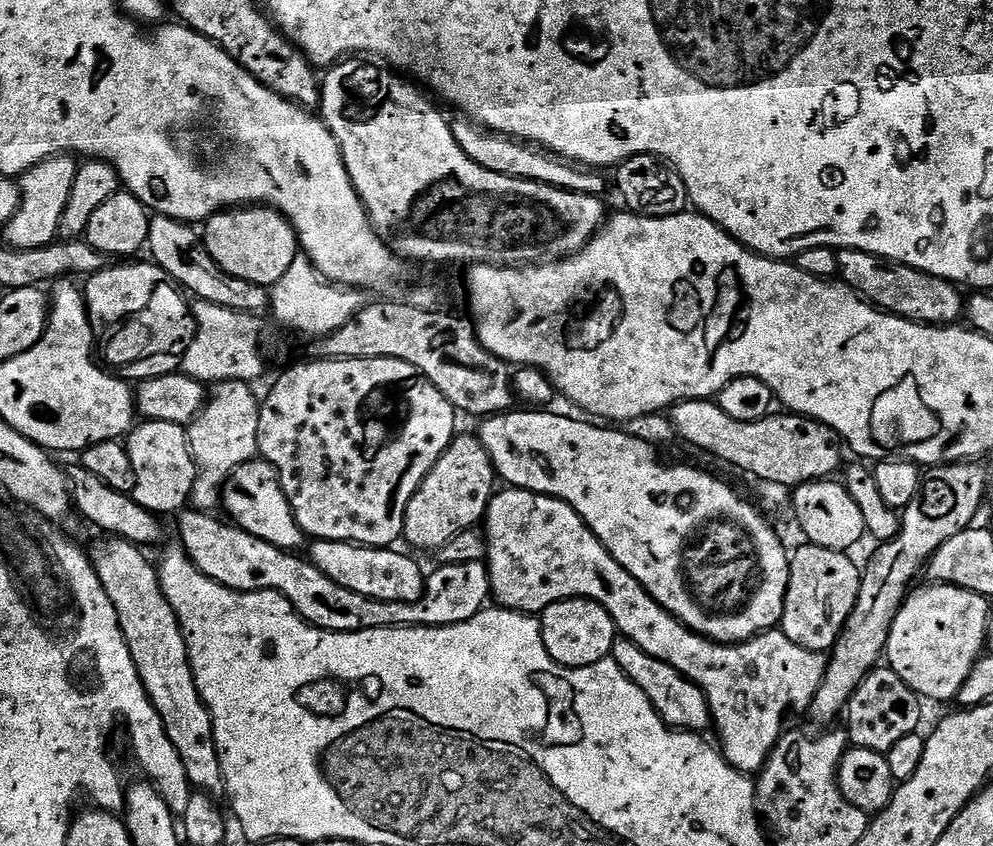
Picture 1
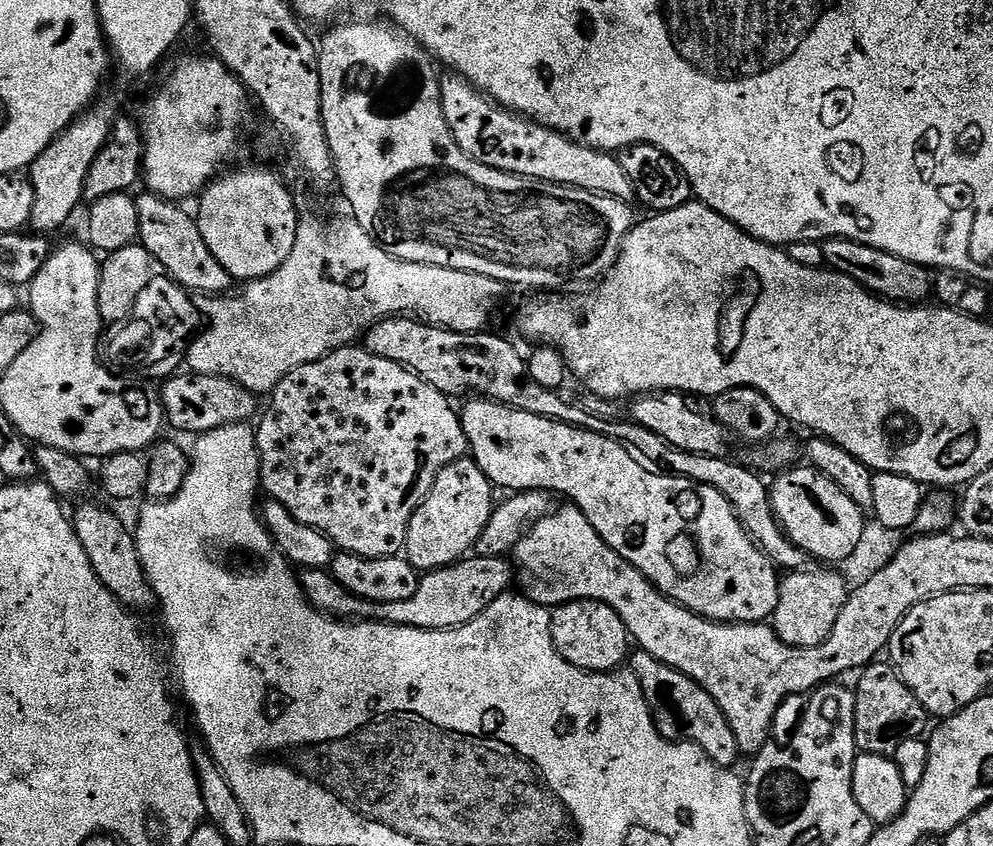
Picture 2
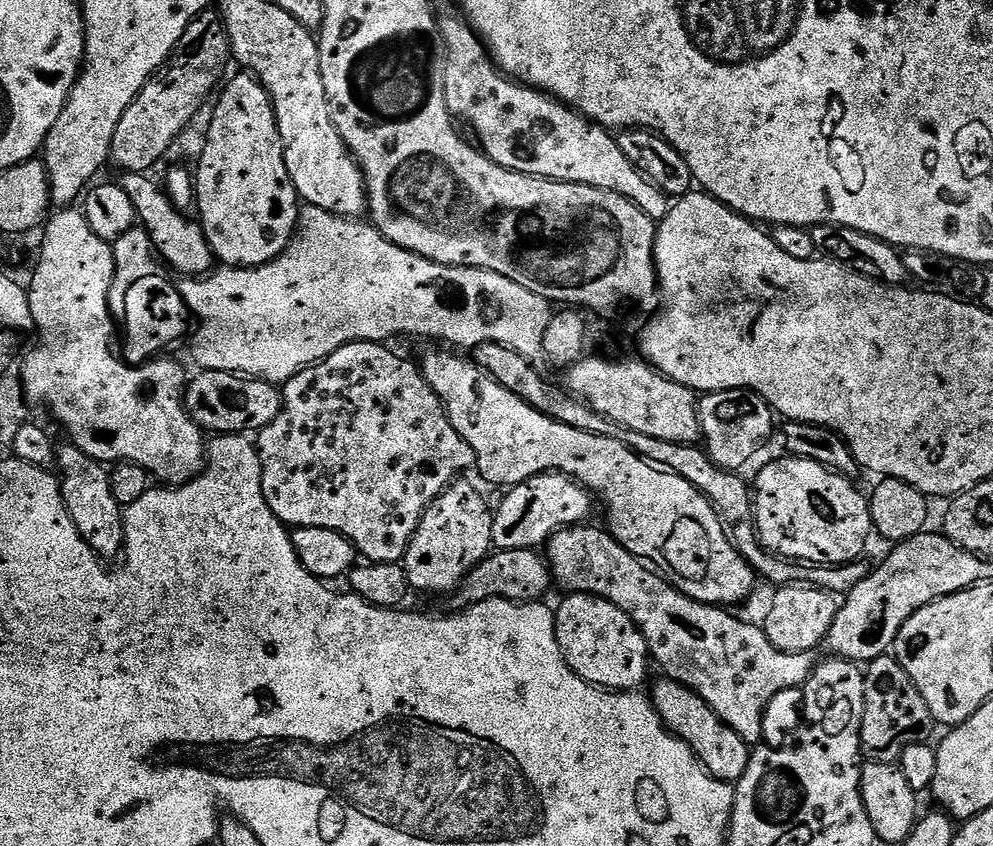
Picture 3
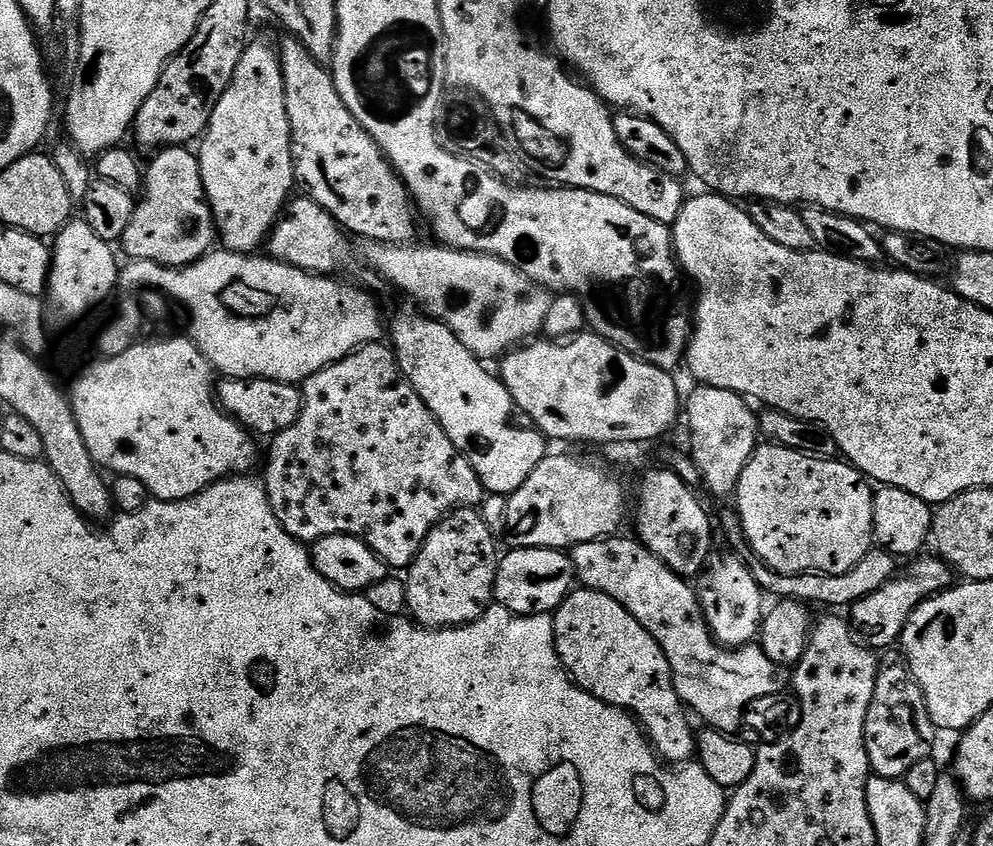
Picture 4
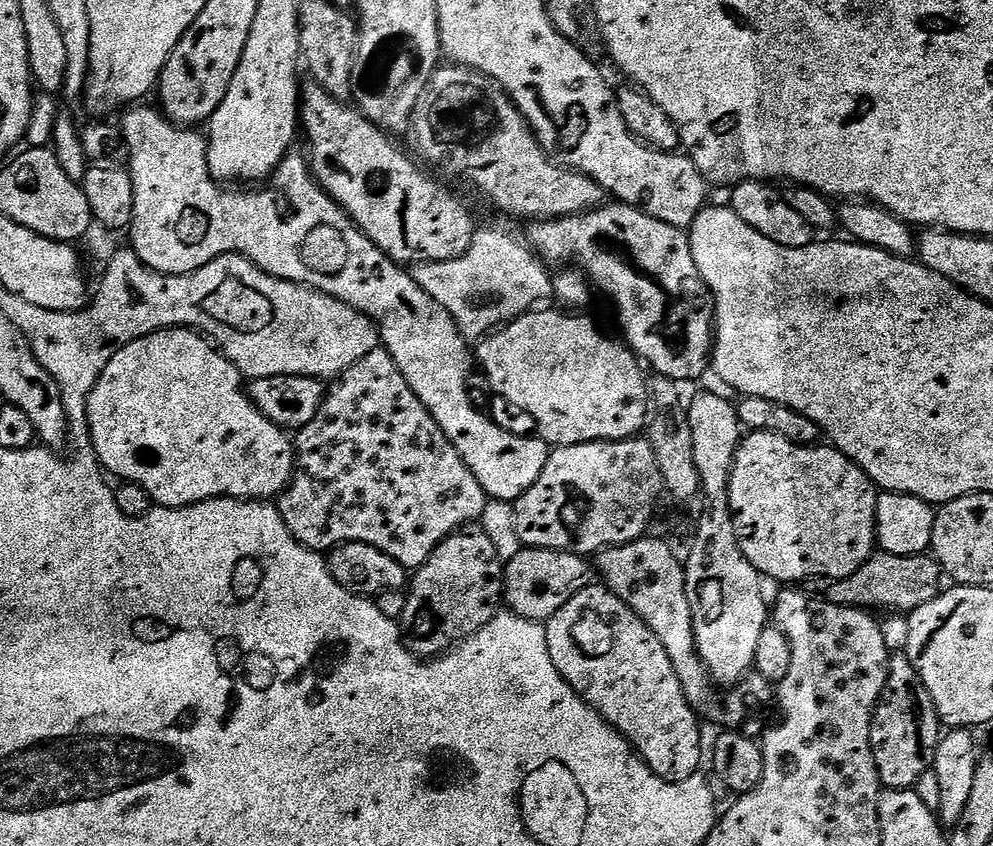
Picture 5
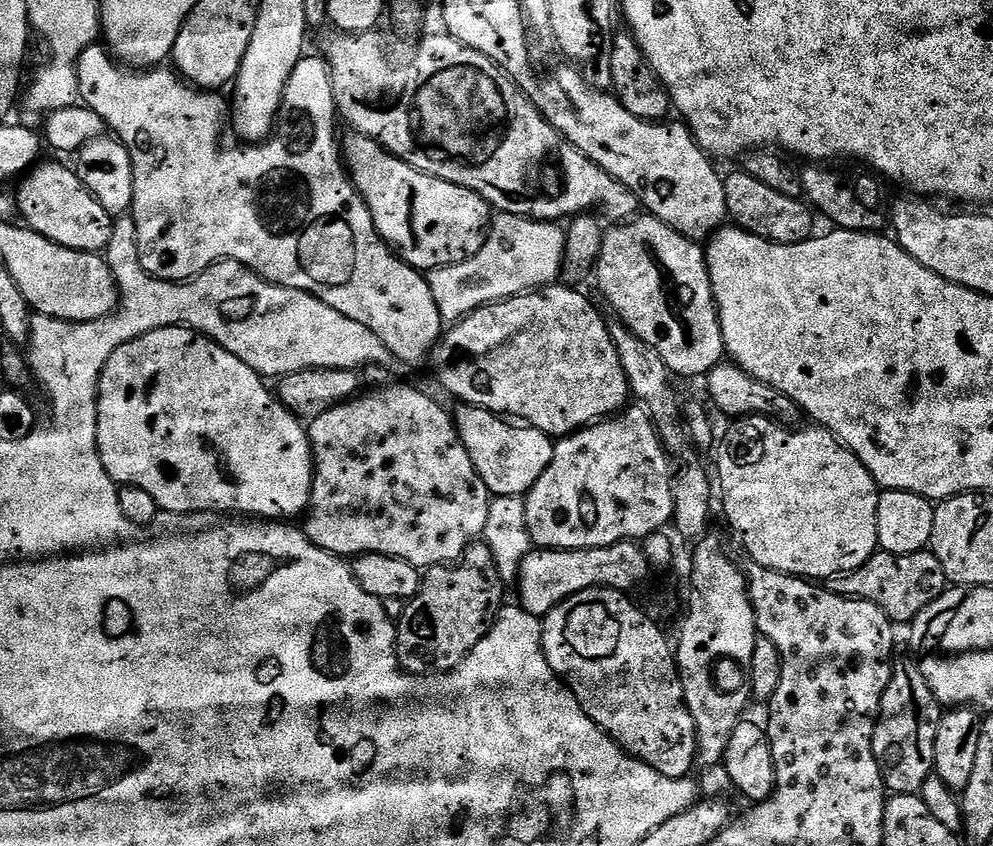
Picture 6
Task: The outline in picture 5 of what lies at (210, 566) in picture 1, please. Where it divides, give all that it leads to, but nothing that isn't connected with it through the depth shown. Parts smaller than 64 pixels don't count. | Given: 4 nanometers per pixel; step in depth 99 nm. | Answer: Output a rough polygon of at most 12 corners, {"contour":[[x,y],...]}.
{"contour":[[525,548],[504,565],[516,615],[548,621],[589,587],[585,557]]}

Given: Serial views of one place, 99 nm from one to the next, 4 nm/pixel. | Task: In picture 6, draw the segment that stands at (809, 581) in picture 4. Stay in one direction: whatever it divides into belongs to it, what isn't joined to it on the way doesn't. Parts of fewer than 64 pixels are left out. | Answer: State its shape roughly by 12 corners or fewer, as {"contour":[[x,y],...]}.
{"contour":[[930,550],[877,551],[831,591],[911,625],[949,587]]}

